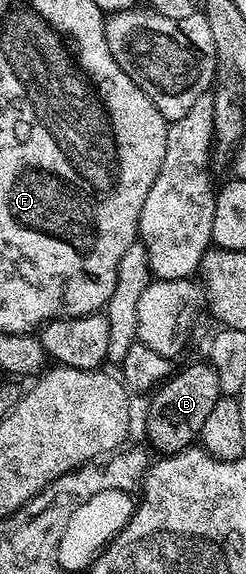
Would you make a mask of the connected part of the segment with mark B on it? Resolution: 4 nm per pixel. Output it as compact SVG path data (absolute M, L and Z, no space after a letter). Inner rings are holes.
M210 363L203 364L188 365L181 373L180 370L173 372L172 376L151 394L152 402L148 405L148 418L144 421L144 429L148 432L149 443L157 449L157 454L167 455L189 448L199 438L210 411L214 411L214 403L218 403L222 395L218 383L218 371L214 371Z

